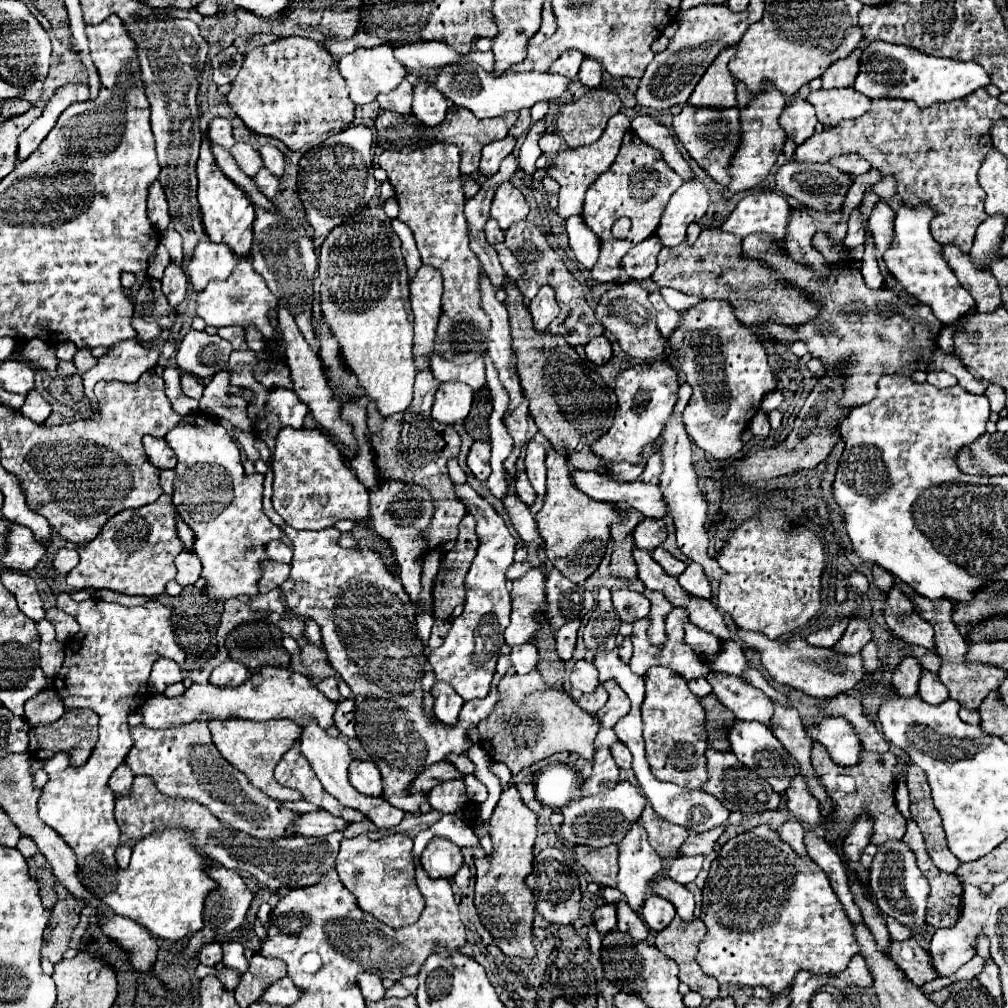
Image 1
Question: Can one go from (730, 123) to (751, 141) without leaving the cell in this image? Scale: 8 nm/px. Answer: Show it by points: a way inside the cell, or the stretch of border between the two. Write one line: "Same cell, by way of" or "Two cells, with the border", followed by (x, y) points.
Two cells, with the border (723, 187), (729, 184), (731, 180), (728, 168), (734, 152), (738, 149), (741, 138), (740, 111), (737, 107)

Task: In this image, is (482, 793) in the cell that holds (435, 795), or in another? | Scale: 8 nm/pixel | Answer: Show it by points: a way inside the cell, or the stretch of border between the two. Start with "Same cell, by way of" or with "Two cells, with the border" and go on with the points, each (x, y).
Two cells, with the border (463, 778), (467, 788), (467, 795), (469, 796), (470, 804)

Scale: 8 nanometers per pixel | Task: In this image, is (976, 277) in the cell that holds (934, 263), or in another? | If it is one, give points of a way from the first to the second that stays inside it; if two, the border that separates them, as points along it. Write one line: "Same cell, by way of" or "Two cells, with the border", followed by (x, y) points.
Two cells, with the border (943, 245), (944, 260), (946, 260), (952, 272), (956, 275), (958, 282), (964, 288), (967, 288), (968, 292), (974, 297), (976, 307)

